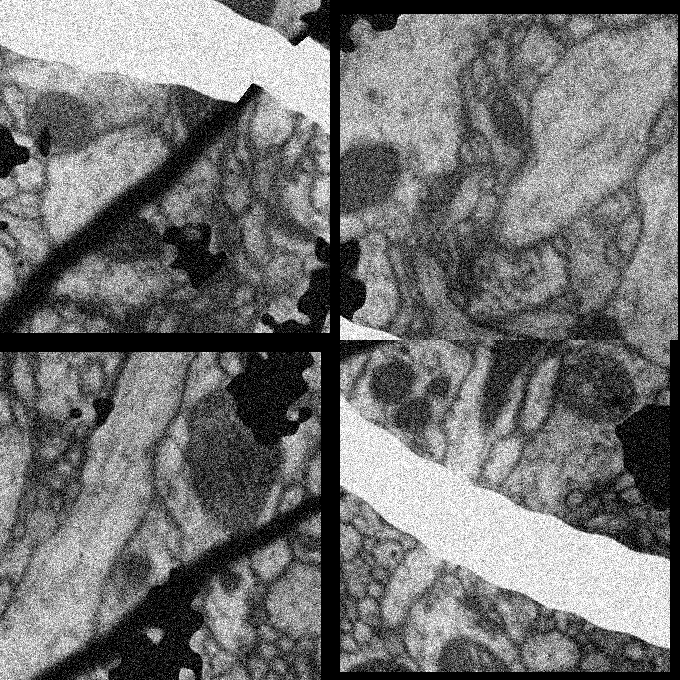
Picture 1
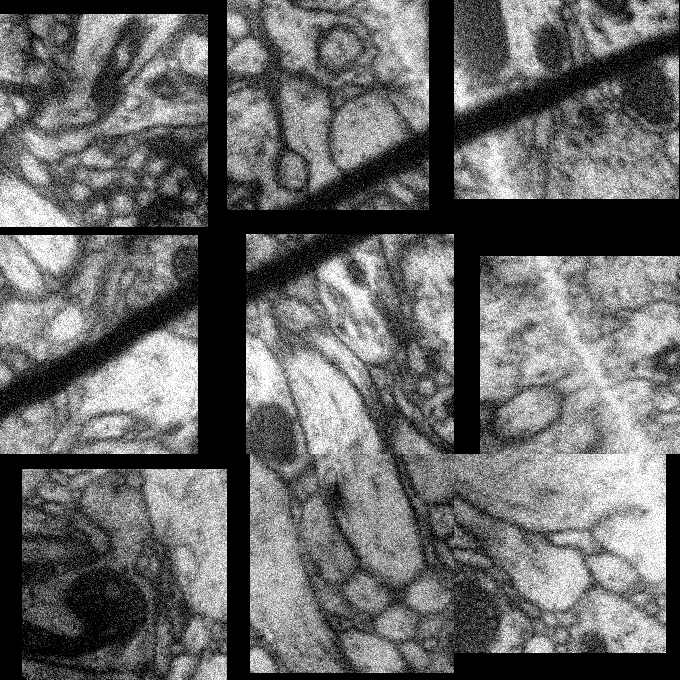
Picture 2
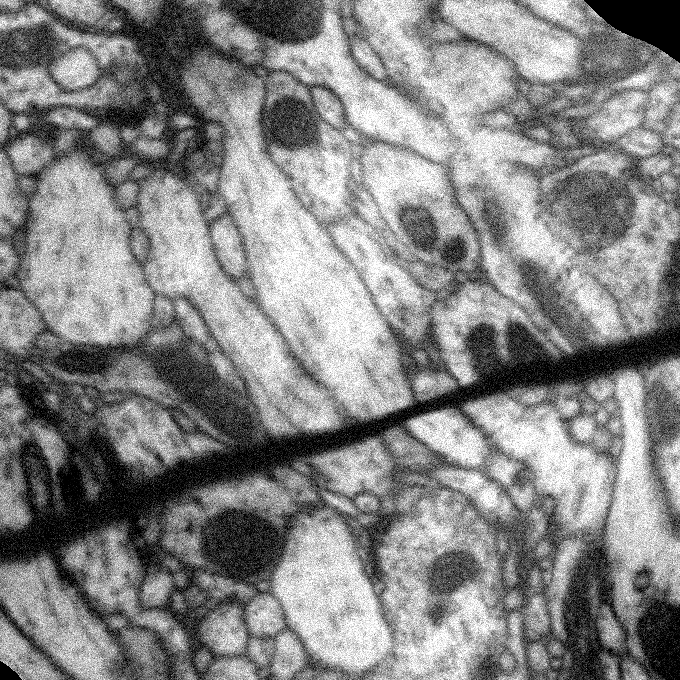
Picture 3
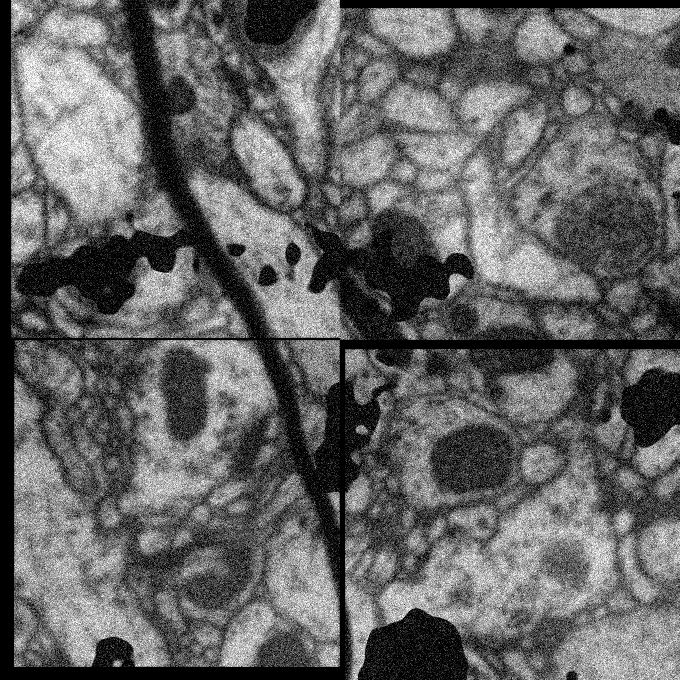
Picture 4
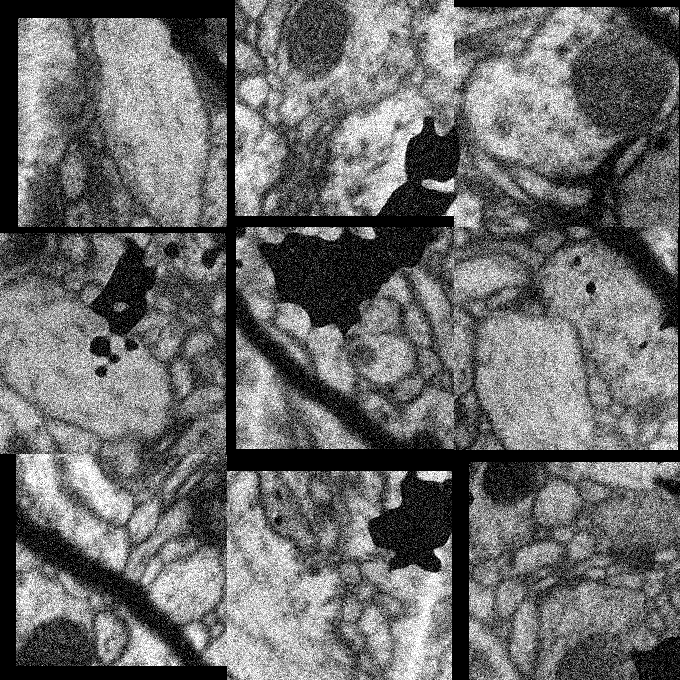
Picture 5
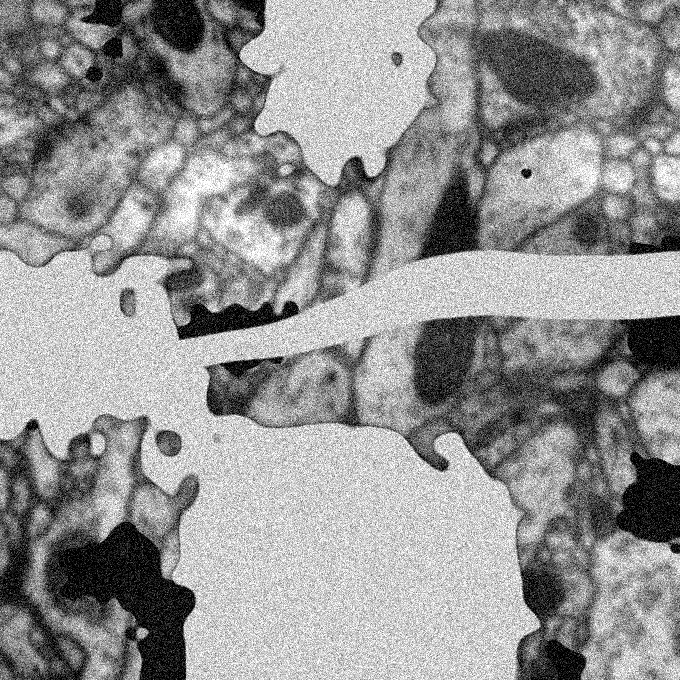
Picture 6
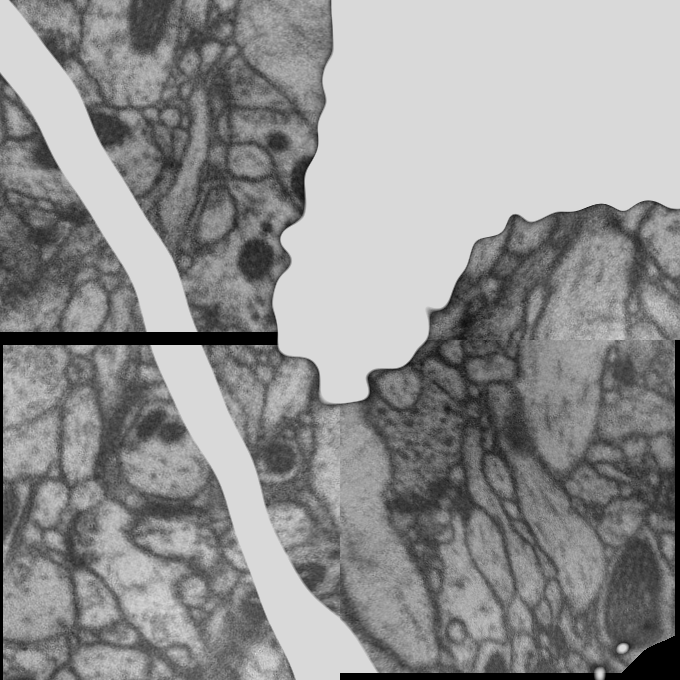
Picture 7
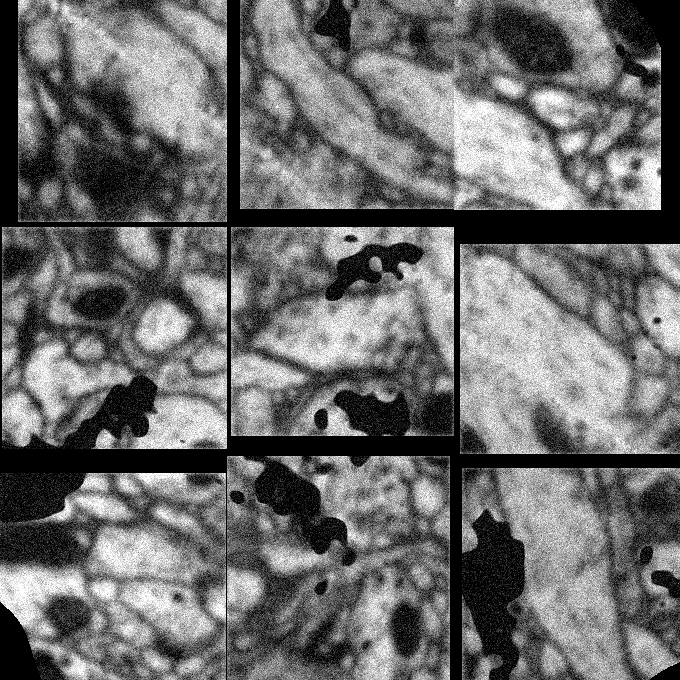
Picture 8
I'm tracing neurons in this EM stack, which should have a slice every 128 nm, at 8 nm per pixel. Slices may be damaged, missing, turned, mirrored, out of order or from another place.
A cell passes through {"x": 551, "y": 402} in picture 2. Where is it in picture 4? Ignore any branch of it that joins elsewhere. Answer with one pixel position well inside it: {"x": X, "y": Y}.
{"x": 369, "y": 161}

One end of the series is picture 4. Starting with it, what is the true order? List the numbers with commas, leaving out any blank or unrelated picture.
4, 5, 3, 1, 6, 7, 8, 2

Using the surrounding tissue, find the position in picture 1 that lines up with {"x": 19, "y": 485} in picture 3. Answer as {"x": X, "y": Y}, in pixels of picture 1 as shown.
{"x": 404, "y": 162}

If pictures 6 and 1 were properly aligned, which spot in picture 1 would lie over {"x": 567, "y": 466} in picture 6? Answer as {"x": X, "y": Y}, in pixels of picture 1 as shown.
{"x": 467, "y": 247}

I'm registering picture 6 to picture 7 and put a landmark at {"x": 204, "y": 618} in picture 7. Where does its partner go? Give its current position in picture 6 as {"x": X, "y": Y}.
{"x": 82, "y": 501}

